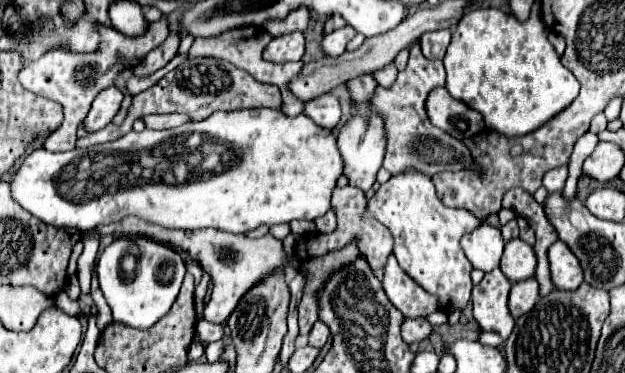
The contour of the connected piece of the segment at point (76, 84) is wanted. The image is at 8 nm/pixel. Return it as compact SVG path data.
M158 20L152 24L152 30L146 32L140 38L126 38L122 34L118 34L114 28L104 24L96 24L98 32L100 32L100 46L96 52L90 54L72 54L68 50L64 50L64 46L60 48L52 48L48 50L40 60L36 60L32 66L24 66L18 74L20 84L24 88L28 88L30 92L38 94L38 96L58 96L58 102L62 106L68 106L68 120L62 122L60 130L50 134L44 140L44 148L48 150L72 150L76 146L76 128L78 124L84 120L84 116L88 114L88 108L92 104L92 100L98 96L98 92L102 92L104 88L114 86L118 74L122 70L126 70L126 66L120 62L120 56L126 60L136 60L136 58L144 58L150 50L154 50L156 46L160 46L166 38L168 38L168 24L166 20Z

